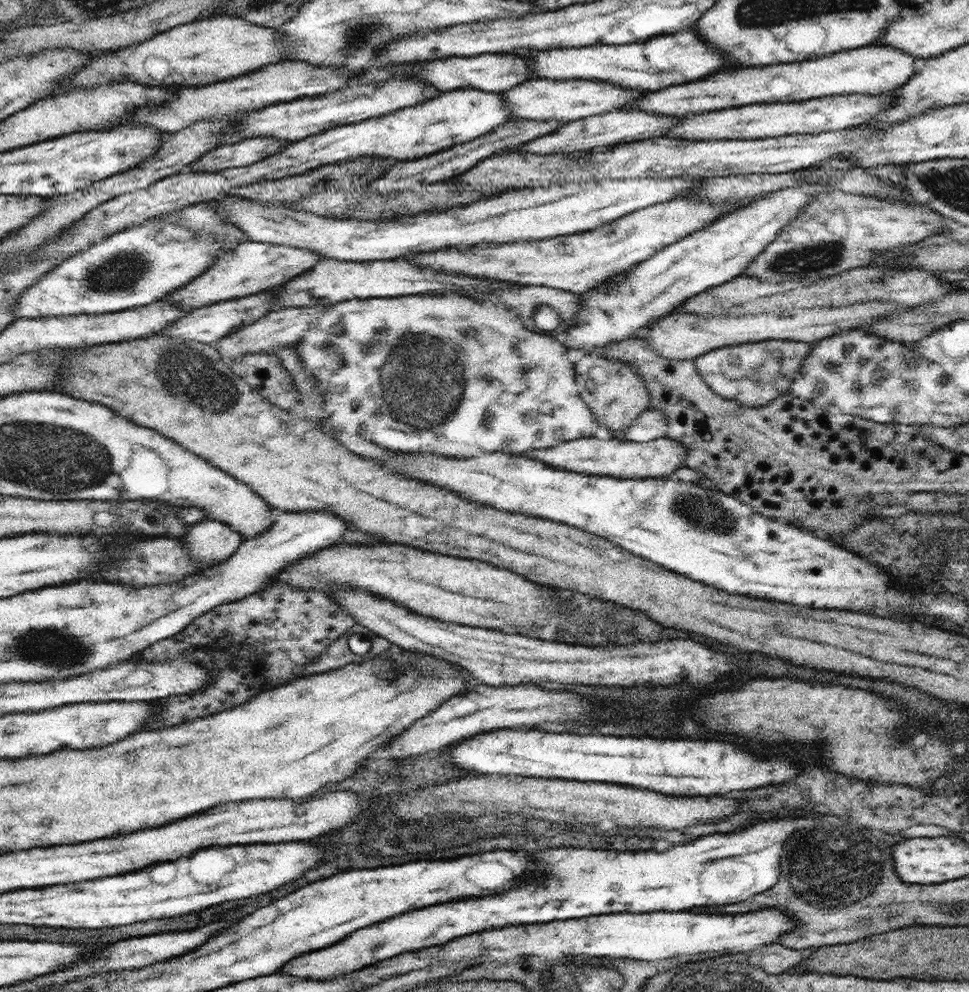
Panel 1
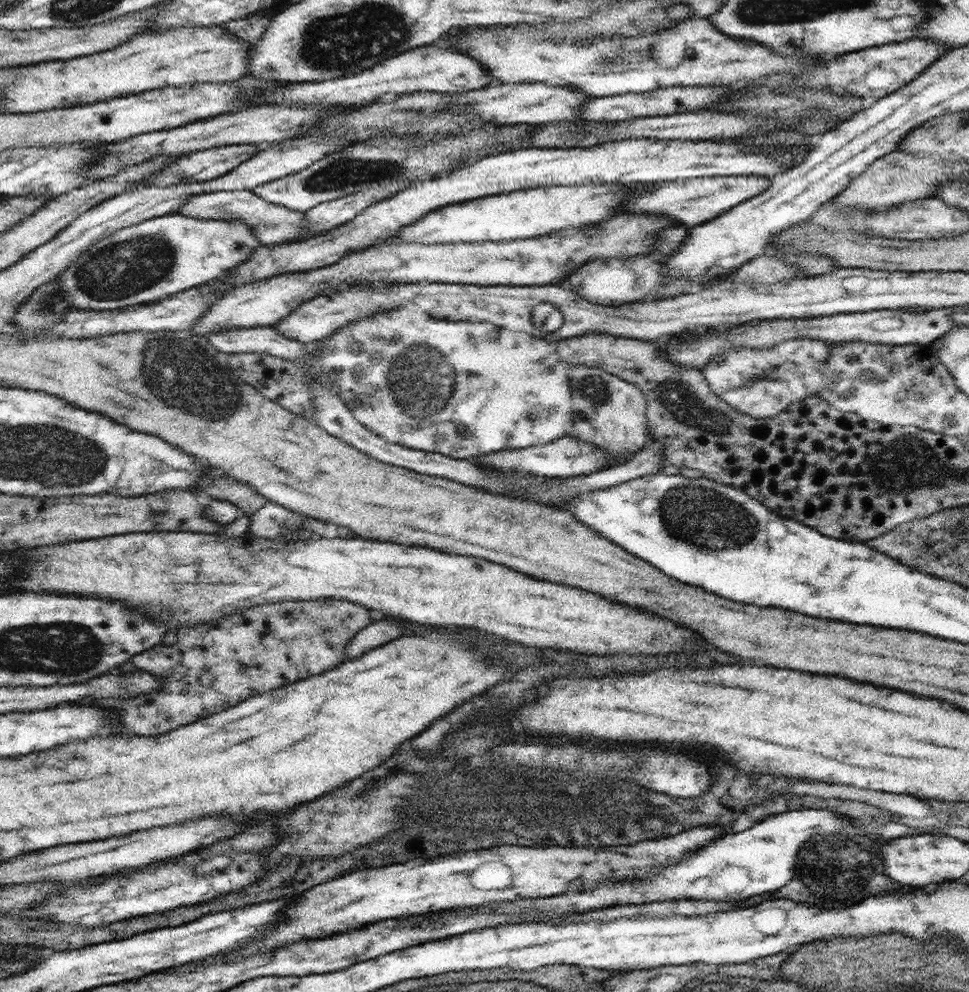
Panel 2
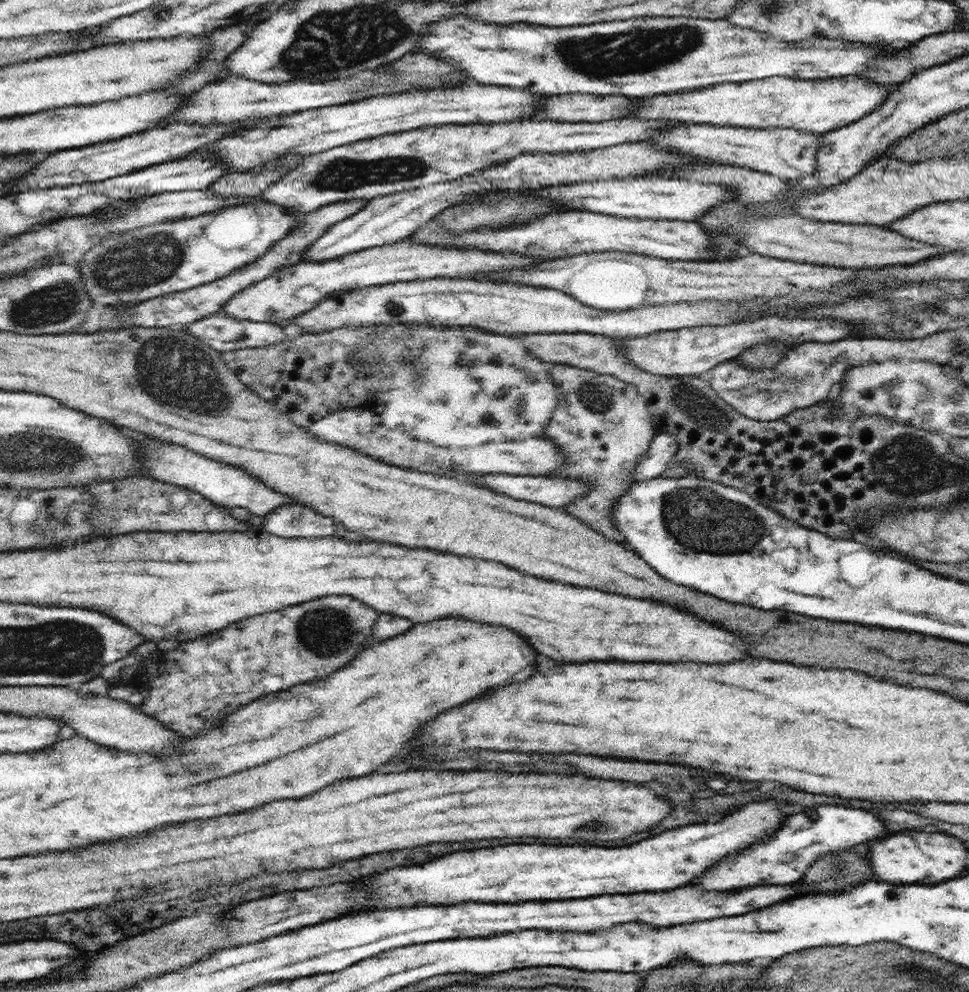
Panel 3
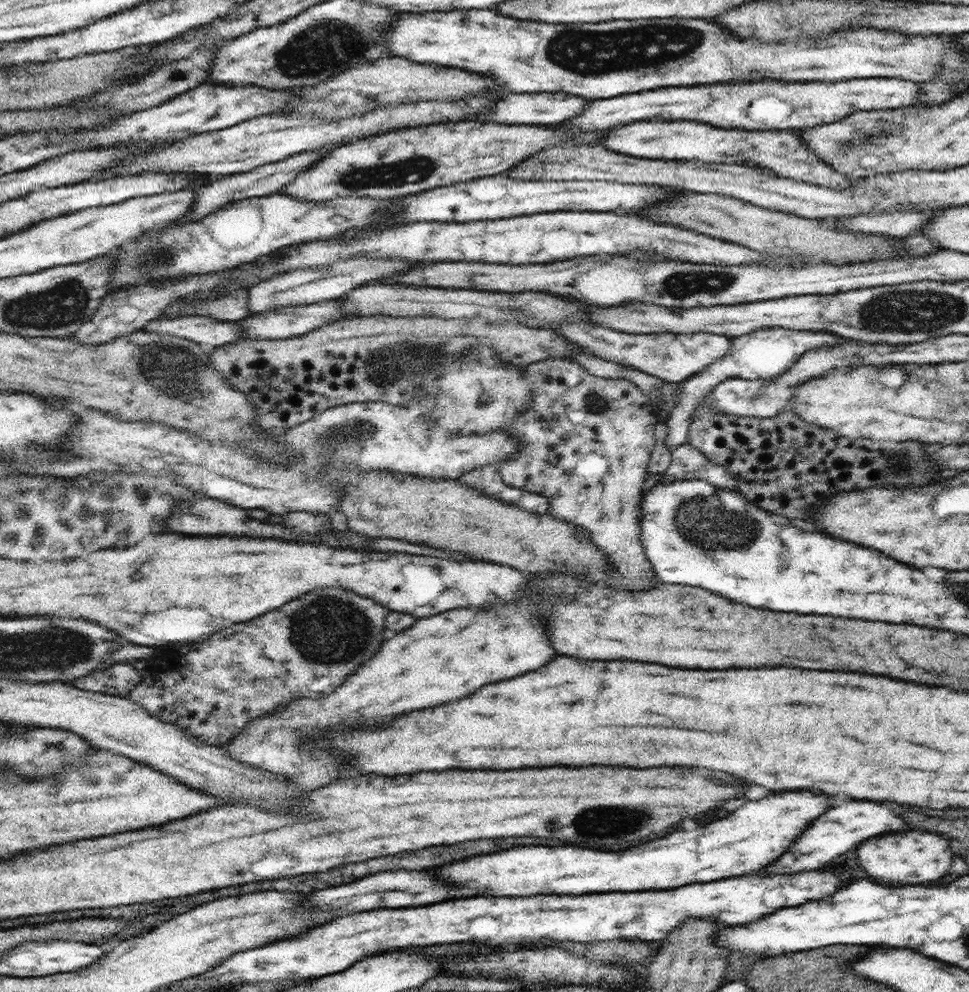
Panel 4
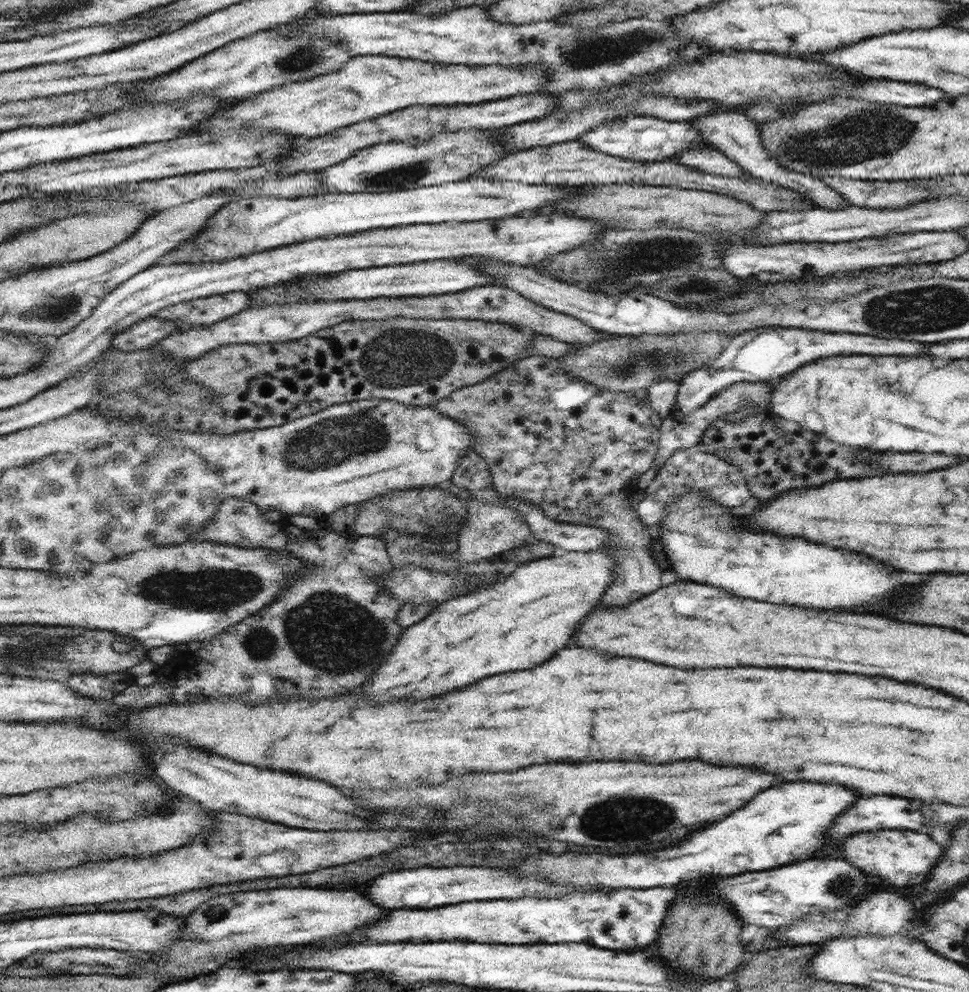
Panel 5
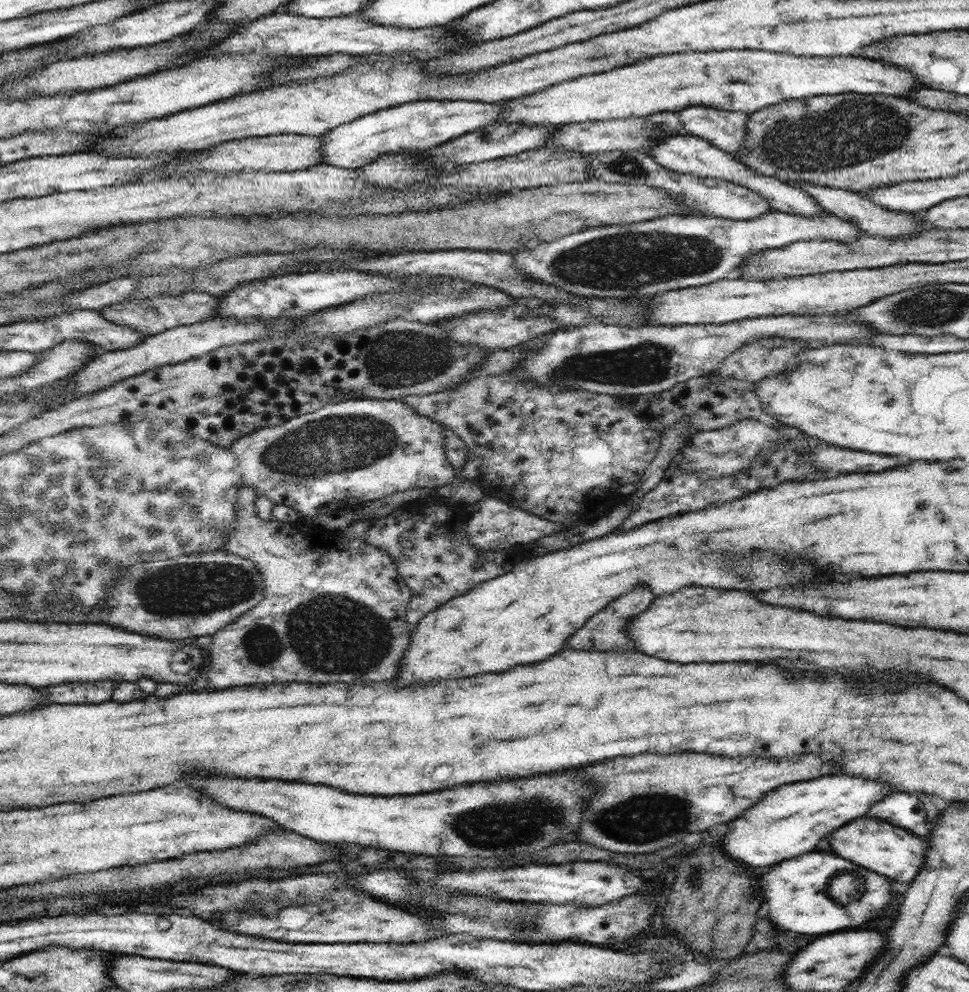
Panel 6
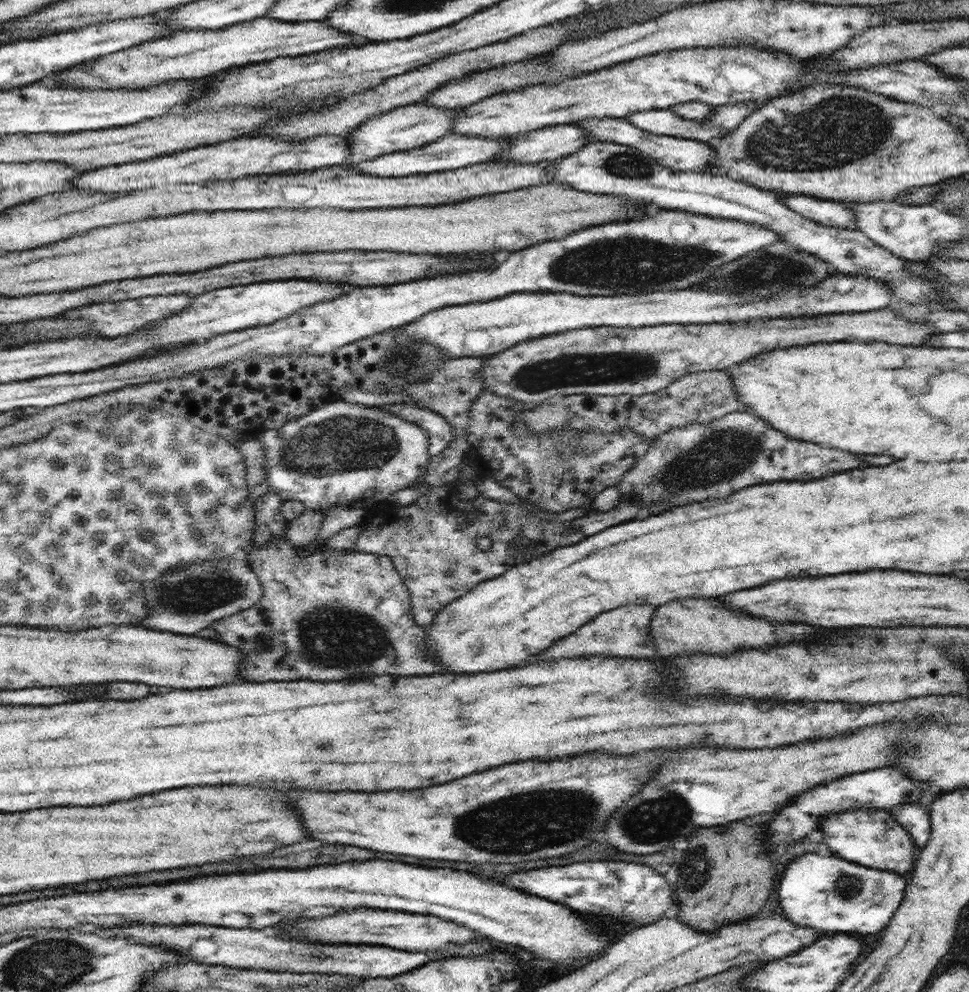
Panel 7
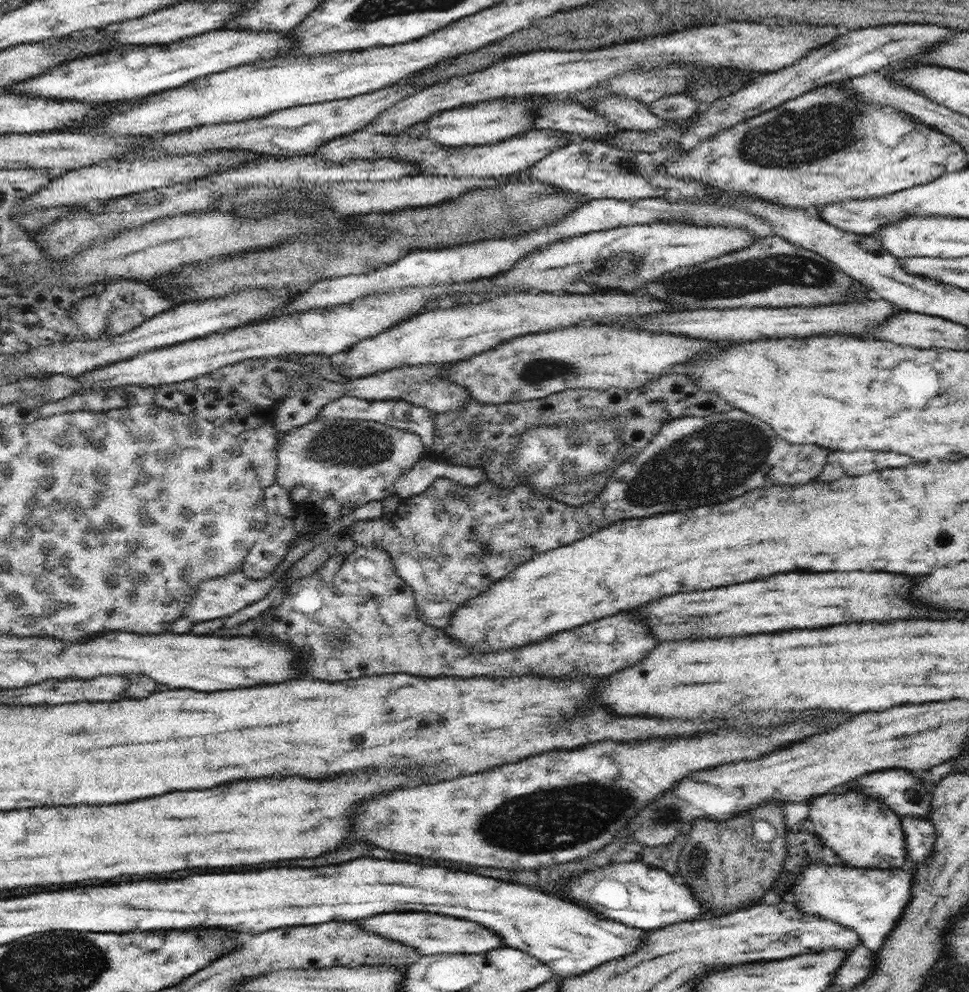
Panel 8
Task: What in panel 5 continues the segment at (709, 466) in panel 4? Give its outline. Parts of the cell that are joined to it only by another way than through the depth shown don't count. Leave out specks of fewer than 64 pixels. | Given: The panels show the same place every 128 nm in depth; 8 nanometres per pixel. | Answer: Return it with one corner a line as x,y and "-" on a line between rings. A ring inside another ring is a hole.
702,444
686,448
686,450
684,448
676,450
664,462
645,491
644,498
636,506
636,514
638,514
640,522
651,530
662,522
662,518
668,514
668,510
676,502
676,498
680,498
688,492
692,492
692,494
700,492
700,494
708,496
708,500
714,500
714,504
722,506
724,510
740,508
752,498
746,477
742,475
741,470
724,458
706,452
703,450

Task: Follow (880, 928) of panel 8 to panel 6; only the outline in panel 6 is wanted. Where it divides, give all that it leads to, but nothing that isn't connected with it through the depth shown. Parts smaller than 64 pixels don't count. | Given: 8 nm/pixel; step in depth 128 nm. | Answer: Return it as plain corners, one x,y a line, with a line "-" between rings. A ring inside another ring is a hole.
814,851
784,859
772,868
758,872
758,889
760,889
758,895
762,895
761,906
764,907
764,914
774,920
775,926
778,924
786,930
800,932
800,934
826,934
826,932
836,932
844,928
864,926
866,922
872,922
878,918
882,908
890,902
892,890
896,887
892,879
858,866
851,860

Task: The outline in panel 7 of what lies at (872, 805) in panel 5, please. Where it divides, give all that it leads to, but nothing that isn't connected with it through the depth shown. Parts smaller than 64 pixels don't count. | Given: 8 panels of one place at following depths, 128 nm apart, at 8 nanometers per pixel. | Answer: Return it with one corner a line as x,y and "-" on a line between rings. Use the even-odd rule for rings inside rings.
900,804
890,808
890,813
914,838
916,851
926,846
932,832
931,813
928,807
920,808
918,804

